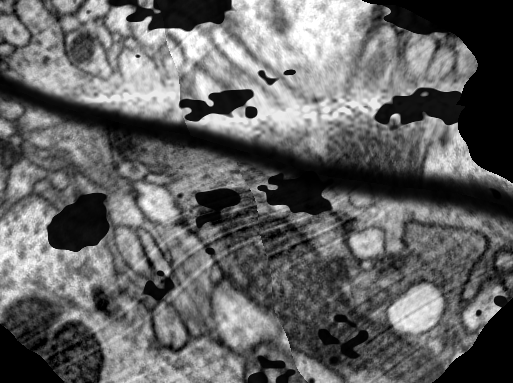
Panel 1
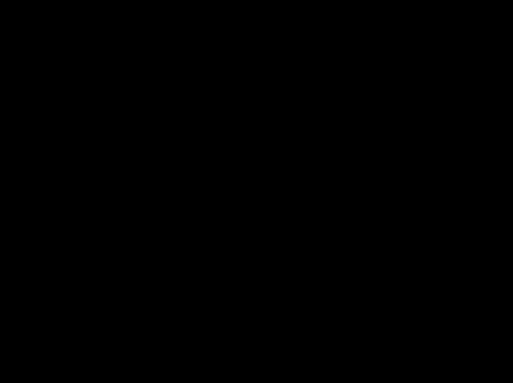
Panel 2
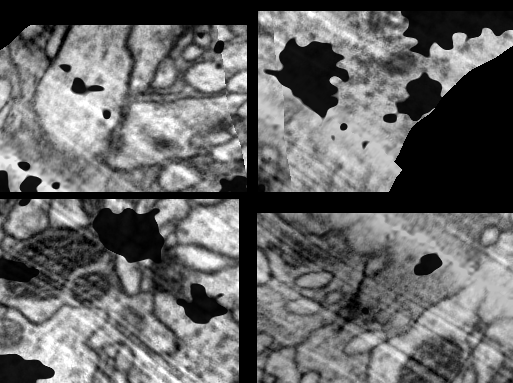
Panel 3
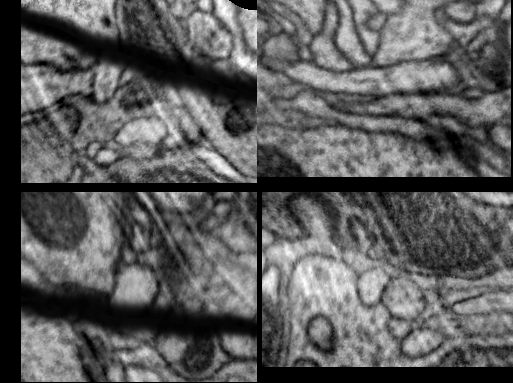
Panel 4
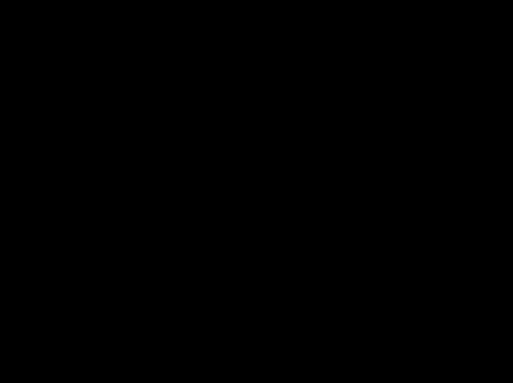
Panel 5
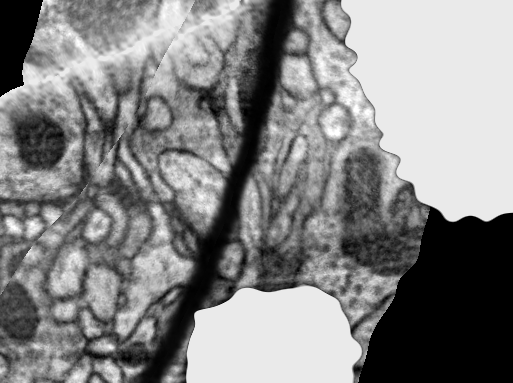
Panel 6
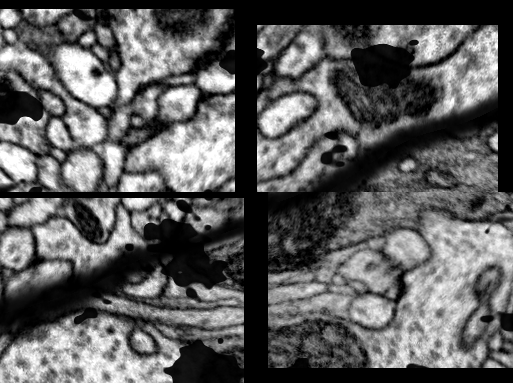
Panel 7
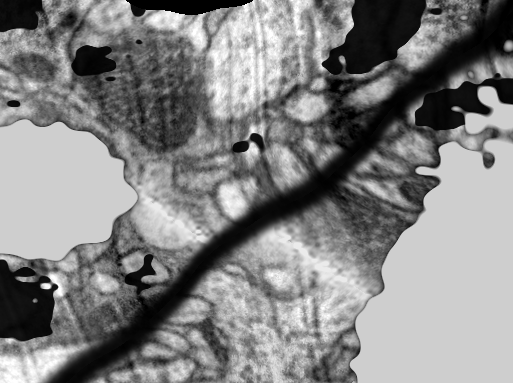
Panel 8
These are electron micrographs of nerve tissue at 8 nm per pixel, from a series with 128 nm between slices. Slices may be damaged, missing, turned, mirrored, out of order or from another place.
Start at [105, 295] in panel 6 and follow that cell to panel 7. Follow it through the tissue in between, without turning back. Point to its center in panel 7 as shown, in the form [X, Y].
[83, 169]

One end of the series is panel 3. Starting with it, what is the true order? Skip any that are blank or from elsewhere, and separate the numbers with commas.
3, 8, 1, 6, 4, 7

